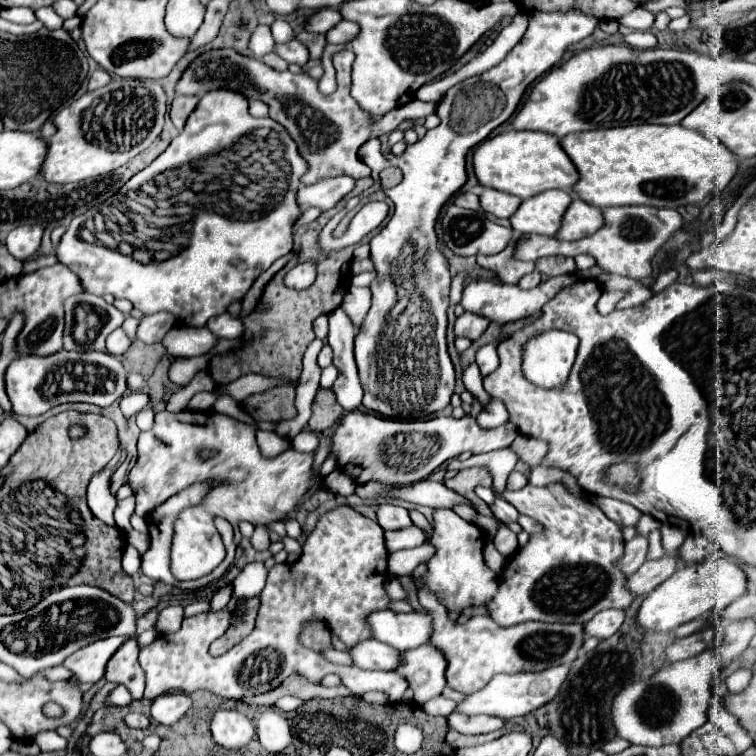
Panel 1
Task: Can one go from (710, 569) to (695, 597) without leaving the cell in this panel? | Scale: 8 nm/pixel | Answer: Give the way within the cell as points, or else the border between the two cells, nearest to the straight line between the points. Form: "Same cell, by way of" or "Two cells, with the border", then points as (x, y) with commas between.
Same cell, by way of (704, 584)

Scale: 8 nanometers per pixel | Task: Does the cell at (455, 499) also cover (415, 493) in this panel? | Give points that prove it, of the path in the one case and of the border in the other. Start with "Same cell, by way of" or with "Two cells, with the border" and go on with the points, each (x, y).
Same cell, by way of (435, 491)

